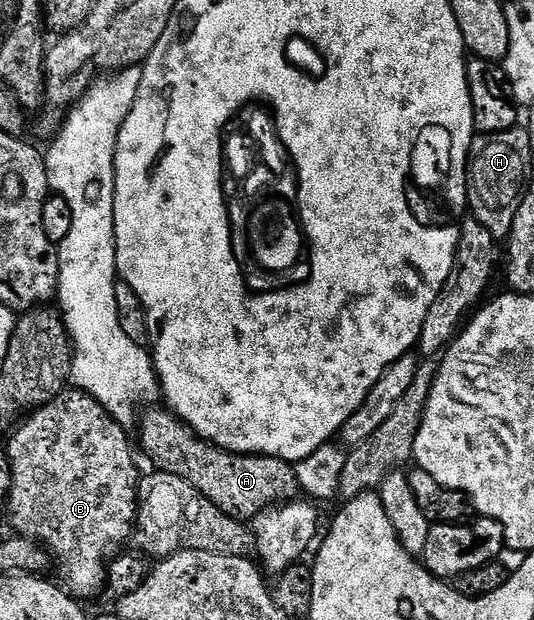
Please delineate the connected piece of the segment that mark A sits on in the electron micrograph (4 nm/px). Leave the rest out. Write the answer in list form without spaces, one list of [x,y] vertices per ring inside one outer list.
[[[165,408],[149,410],[139,420],[141,448],[158,473],[180,476],[226,515],[250,522],[271,505],[294,501],[300,493],[294,467],[280,458],[235,454],[204,442]]]

